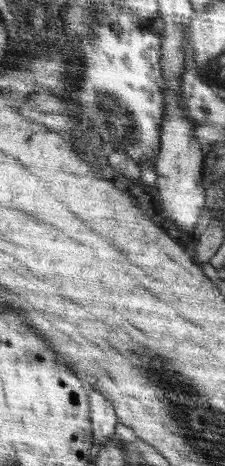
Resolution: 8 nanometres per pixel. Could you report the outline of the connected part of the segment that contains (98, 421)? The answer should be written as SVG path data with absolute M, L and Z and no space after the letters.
M90 386L90 419L93 420L94 439L106 443L114 438L117 416L108 399Z

